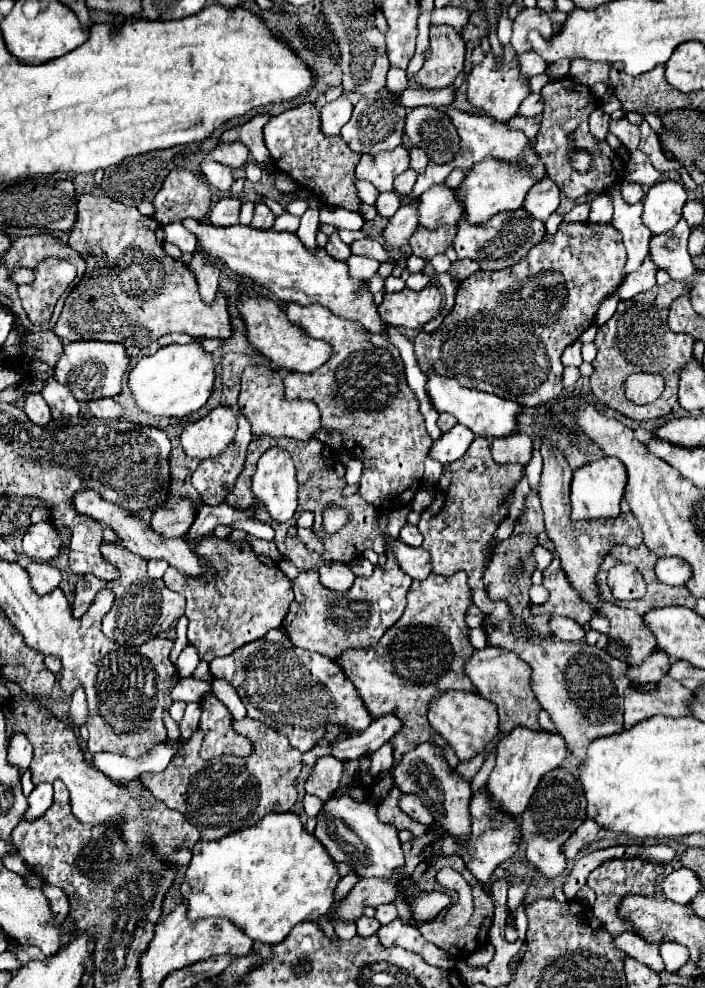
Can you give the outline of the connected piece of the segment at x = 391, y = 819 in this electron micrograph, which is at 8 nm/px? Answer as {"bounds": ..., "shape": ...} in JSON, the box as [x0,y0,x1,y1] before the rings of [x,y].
{"bounds":[377,787,425,837],"shape":[[[393,787],[391,793],[387,795],[387,799],[383,799],[381,805],[377,807],[377,817],[383,823],[395,825],[399,831],[401,829],[409,829],[415,837],[417,835],[423,835],[425,833],[425,825],[421,825],[419,821],[415,821],[409,815],[405,815],[401,811],[401,807],[399,807],[399,799],[401,799],[401,791],[397,791],[397,787]]]}

